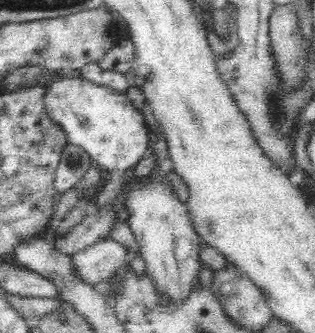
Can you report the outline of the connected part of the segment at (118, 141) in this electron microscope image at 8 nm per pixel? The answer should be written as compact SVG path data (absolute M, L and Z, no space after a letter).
M66 77L47 85L47 109L51 117L63 127L68 142L82 148L90 162L95 162L102 173L127 172L137 166L149 152L149 124L141 109L135 107L126 93L117 93L104 86L91 84L85 78Z

